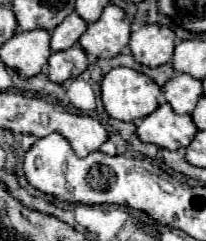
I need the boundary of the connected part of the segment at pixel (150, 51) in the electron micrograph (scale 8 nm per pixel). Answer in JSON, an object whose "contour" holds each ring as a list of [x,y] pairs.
{"contour":[[[144,24],[132,32],[130,50],[140,64],[150,68],[162,66],[172,60],[176,34],[166,24]]]}

